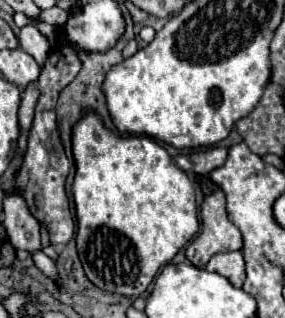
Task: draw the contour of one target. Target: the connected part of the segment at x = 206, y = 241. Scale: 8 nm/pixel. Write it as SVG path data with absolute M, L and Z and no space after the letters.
M216 190L204 198L200 206L200 216L202 232L186 248L186 256L194 266L204 268L208 264L208 258L218 252L242 250L242 234L228 220L226 198L222 190Z

